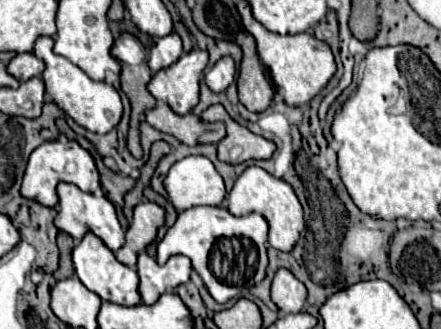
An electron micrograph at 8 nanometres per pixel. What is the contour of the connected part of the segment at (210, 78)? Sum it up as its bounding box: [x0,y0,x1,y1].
[205,57,235,93]

